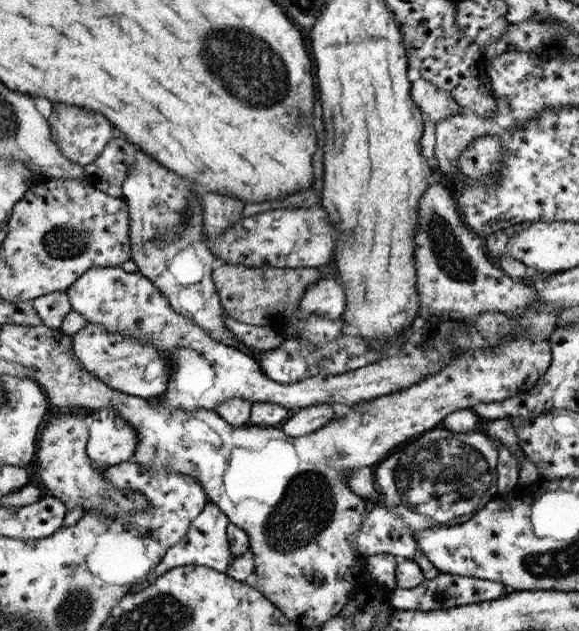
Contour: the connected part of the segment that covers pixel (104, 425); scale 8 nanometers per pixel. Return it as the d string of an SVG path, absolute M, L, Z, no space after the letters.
M101 409L89 417L87 452L94 465L108 467L127 462L135 453L138 431L116 411Z

